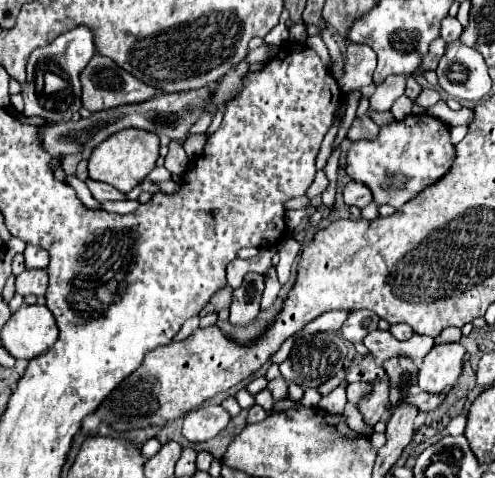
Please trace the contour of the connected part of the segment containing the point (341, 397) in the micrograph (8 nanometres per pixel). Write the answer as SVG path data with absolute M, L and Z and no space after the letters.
M341 381L341 385L339 385L333 393L329 393L329 395L321 397L318 408L323 411L329 411L329 413L343 413L343 407L345 407L345 403L347 403L345 387L347 387L347 383L345 383L345 381Z

